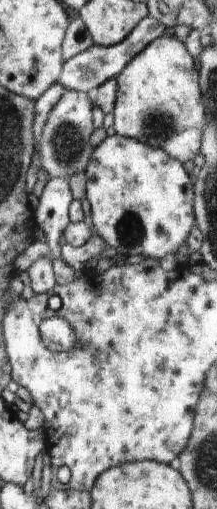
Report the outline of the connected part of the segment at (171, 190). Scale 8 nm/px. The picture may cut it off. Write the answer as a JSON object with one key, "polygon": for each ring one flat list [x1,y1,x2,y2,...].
{"polygon":[[119,134,107,136,93,150,86,170,86,198,91,206,95,234,99,234,108,247,113,247,119,256,144,255,159,260,167,253,175,253,195,225,194,185,183,164,166,151,152,148,142,141]]}

